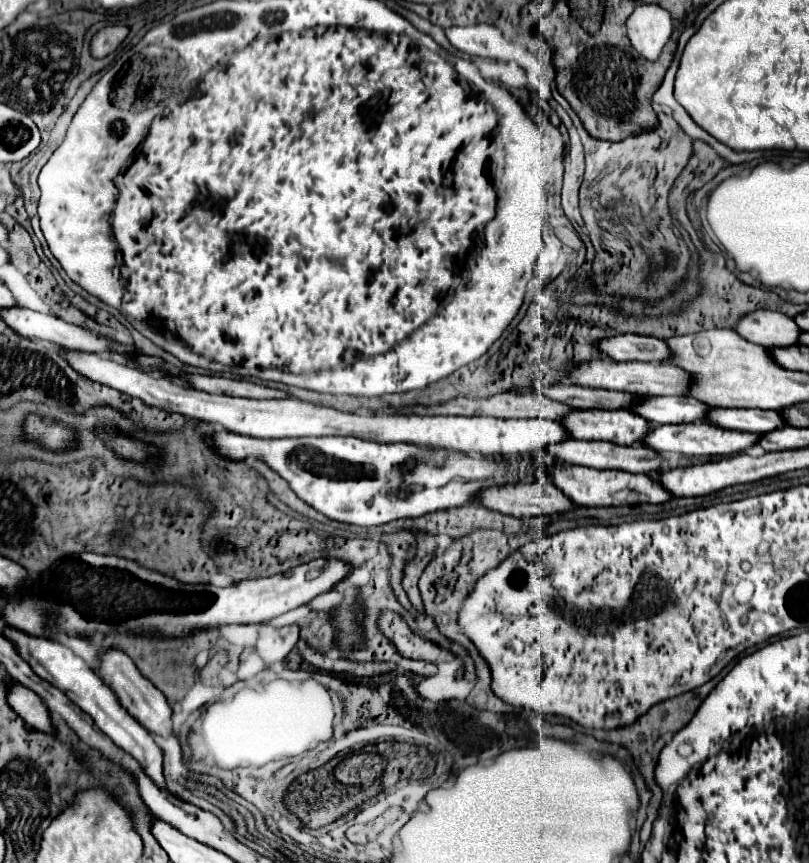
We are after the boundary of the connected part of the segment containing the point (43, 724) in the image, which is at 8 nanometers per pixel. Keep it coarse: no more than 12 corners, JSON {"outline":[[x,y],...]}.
{"outline":[[16,683],[8,701],[34,729],[52,731],[42,699]]}

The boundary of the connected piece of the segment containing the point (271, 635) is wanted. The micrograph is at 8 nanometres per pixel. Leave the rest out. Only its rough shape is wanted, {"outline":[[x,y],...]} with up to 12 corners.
{"outline":[[264,625],[258,653],[272,665],[284,661],[300,639],[298,625]]}

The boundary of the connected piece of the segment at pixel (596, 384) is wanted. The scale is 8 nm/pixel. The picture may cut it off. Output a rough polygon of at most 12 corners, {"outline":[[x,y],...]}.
{"outline":[[590,361],[582,387],[686,395],[692,377],[670,363]]}

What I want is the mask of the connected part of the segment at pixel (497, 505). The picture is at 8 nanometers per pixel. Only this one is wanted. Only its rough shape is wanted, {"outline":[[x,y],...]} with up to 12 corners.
{"outline":[[550,481],[486,489],[480,505],[514,517],[578,507]]}

